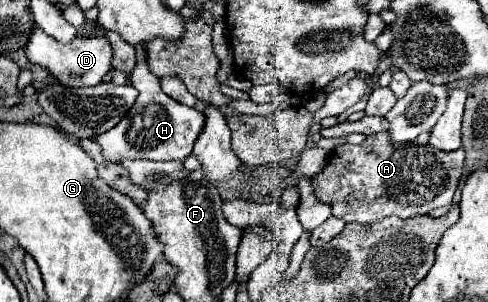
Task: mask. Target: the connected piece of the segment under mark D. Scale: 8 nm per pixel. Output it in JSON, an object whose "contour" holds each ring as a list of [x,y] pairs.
{"contour":[[[39,24],[33,26],[23,52],[31,64],[39,64],[39,66],[47,68],[49,74],[55,76],[57,82],[67,84],[67,86],[81,86],[81,84],[95,86],[95,84],[99,84],[101,78],[111,70],[111,58],[113,58],[111,42],[105,36],[95,36],[95,38],[77,36],[71,42],[59,42],[53,36],[45,34]]]}

